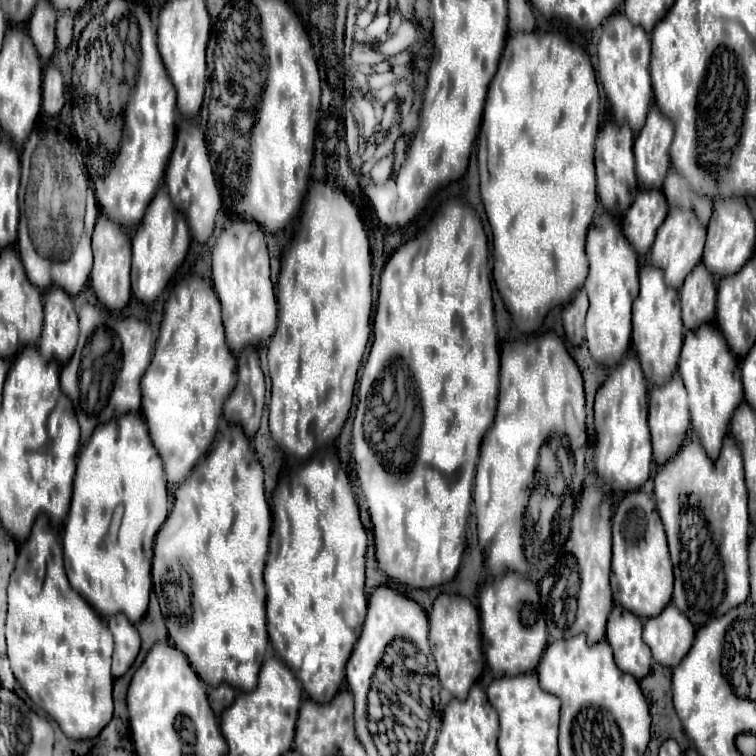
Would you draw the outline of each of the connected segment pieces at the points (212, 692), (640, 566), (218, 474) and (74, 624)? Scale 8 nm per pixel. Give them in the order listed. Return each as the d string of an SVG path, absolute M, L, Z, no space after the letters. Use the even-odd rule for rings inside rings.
M220 684L220 688L208 688L208 696L210 696L212 710L216 712L216 716L220 716L222 710L228 708L236 698L236 690L228 688L228 684Z
M644 490L628 492L620 498L612 518L612 592L614 600L636 616L656 616L672 598L672 562L664 526L656 512L656 502Z
M228 424L224 432L220 432L208 456L192 468L184 484L174 492L174 508L168 520L158 532L158 540L154 544L154 588L160 598L166 598L164 588L164 564L184 564L192 580L192 616L188 622L176 620L168 614L168 630L170 642L182 650L200 678L218 686L220 682L228 682L234 688L242 688L244 692L252 692L256 688L256 676L264 662L268 632L266 632L266 588L262 580L264 562L268 554L268 538L272 528L272 514L264 494L262 466L256 452L250 446L250 440L244 436L240 424Z
M38 520L32 536L20 546L18 562L12 572L12 580L8 586L8 618L6 618L6 644L8 658L12 664L12 672L20 686L26 690L30 700L46 710L62 728L68 738L94 738L112 718L112 672L110 672L110 656L112 656L112 632L102 622L102 618L92 612L92 606L70 588L64 572L64 560L60 550L60 540L56 544L54 556L50 556L52 540L58 540L52 532L48 520ZM42 564L46 566L44 582L32 586L26 580L42 580Z

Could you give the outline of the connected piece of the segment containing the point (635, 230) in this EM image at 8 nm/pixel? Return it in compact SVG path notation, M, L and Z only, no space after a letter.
M648 188L636 190L636 200L622 218L622 232L640 256L646 256L656 238L658 226L668 214L668 202L662 192L648 192Z

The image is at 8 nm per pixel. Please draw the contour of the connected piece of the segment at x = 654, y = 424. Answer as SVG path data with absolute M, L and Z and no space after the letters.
M680 374L672 376L666 384L660 384L650 390L650 408L648 408L648 424L652 434L652 448L654 448L654 462L660 466L668 458L674 456L674 452L680 448L688 428L690 428L690 412L688 412L688 396L684 392L684 382L680 380Z

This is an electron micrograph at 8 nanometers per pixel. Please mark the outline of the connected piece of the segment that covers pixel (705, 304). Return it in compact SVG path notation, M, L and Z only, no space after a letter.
M700 262L684 280L680 288L682 320L686 330L698 328L704 322L714 320L716 312L716 280L708 268Z

